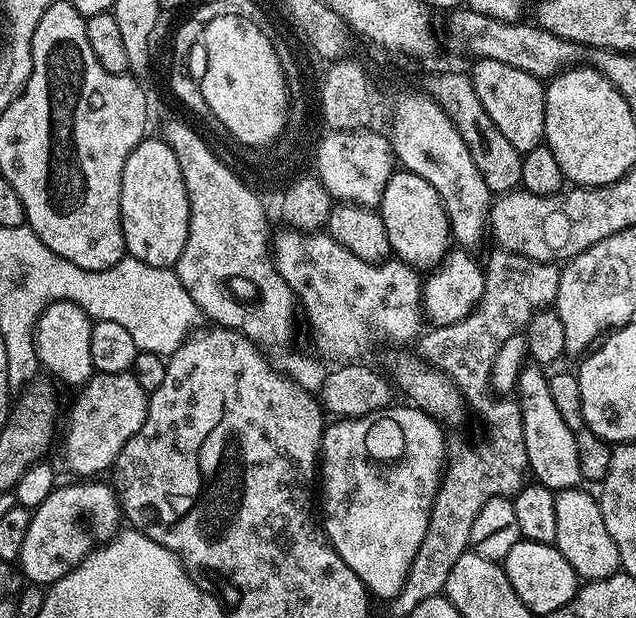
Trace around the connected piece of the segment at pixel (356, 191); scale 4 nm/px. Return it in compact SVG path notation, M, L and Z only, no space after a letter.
M370 127L353 128L320 135L313 168L325 190L329 190L332 201L378 209L385 186L389 186L389 178L397 171L397 161L391 151L390 139L384 133L382 136L371 131Z

